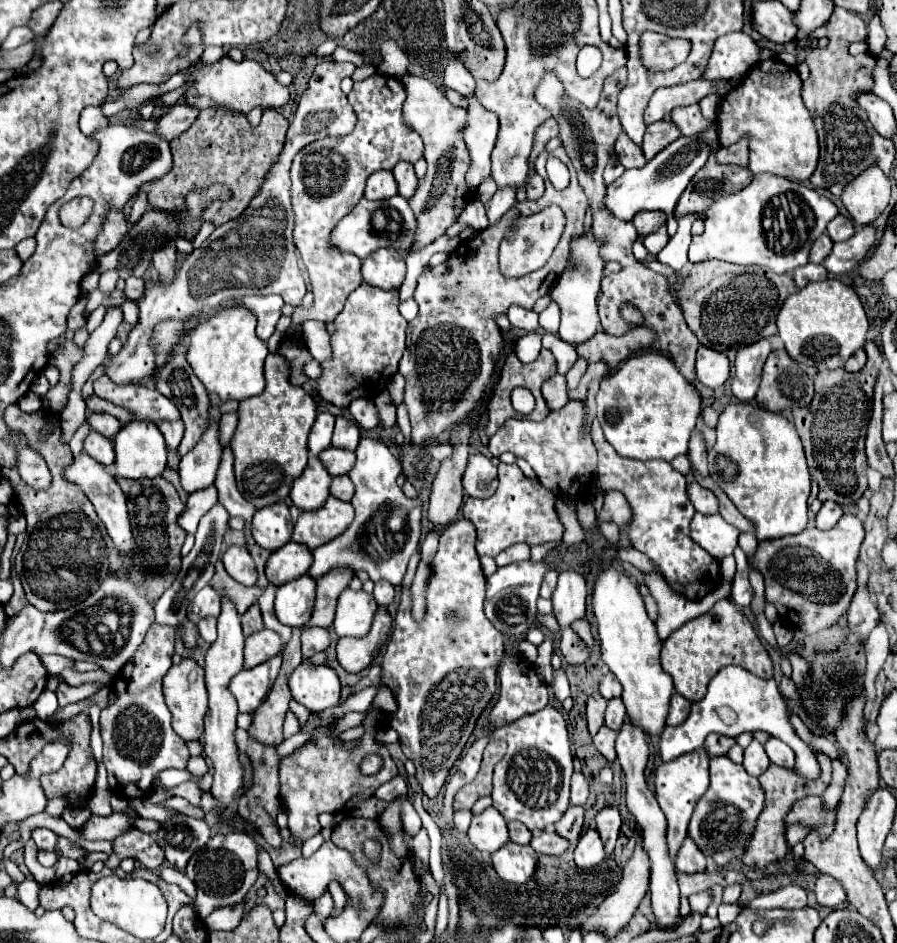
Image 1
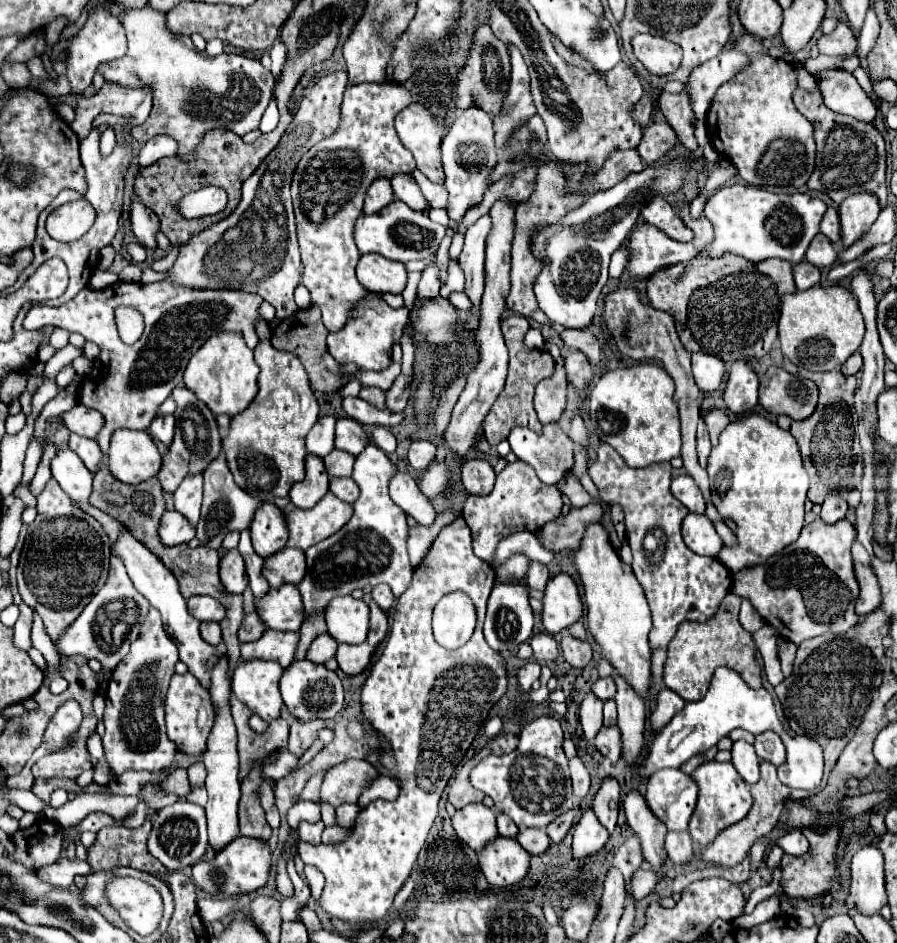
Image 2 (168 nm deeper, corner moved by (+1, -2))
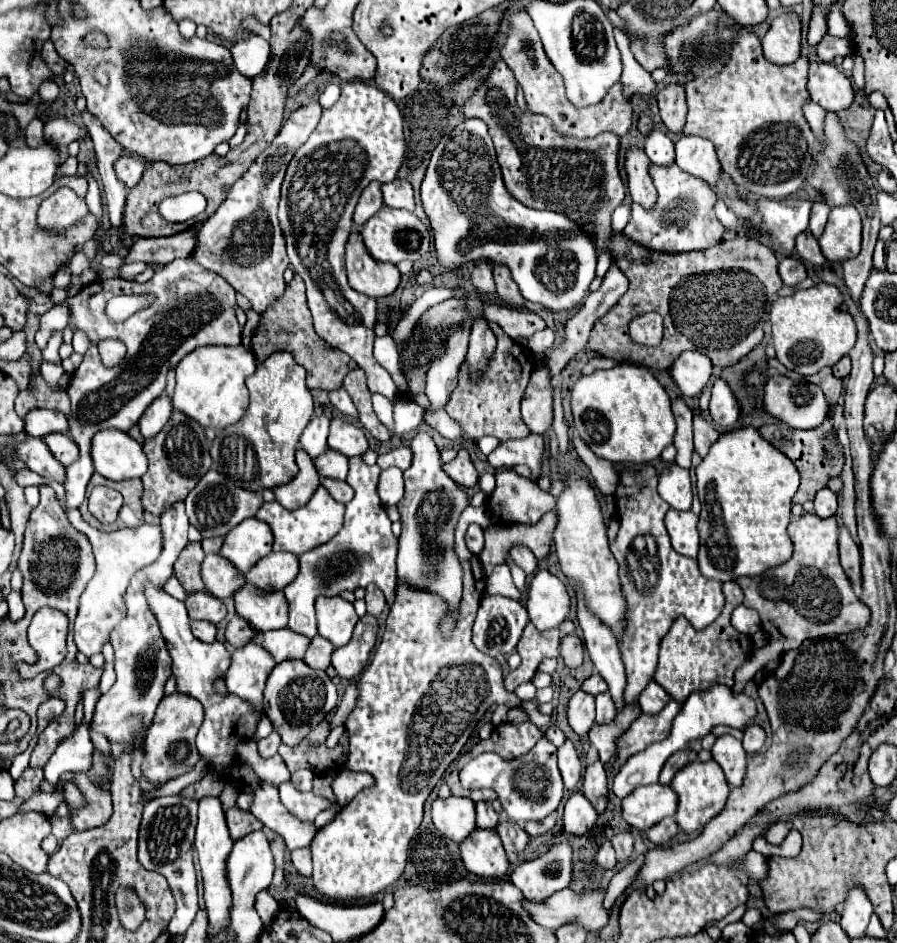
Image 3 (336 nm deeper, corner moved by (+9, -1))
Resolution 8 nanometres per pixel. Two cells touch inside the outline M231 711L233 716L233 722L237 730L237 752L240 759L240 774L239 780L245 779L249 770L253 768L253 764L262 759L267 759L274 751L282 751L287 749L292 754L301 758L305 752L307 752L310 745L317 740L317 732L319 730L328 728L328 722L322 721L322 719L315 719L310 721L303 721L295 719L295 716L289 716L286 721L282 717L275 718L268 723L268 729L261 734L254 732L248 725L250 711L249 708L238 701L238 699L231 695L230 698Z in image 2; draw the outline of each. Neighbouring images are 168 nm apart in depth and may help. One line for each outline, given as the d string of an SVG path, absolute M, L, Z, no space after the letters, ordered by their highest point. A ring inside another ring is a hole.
M231 695L230 698L233 722L237 730L237 752L240 759L239 780L245 779L253 764L262 759L267 759L274 751L287 749L289 741L288 722L278 717L268 723L268 729L261 734L254 732L248 725L249 708Z
M289 716L287 722L289 725L287 750L300 758L317 740L317 732L329 726L328 722L322 719L303 721L295 719L295 716Z

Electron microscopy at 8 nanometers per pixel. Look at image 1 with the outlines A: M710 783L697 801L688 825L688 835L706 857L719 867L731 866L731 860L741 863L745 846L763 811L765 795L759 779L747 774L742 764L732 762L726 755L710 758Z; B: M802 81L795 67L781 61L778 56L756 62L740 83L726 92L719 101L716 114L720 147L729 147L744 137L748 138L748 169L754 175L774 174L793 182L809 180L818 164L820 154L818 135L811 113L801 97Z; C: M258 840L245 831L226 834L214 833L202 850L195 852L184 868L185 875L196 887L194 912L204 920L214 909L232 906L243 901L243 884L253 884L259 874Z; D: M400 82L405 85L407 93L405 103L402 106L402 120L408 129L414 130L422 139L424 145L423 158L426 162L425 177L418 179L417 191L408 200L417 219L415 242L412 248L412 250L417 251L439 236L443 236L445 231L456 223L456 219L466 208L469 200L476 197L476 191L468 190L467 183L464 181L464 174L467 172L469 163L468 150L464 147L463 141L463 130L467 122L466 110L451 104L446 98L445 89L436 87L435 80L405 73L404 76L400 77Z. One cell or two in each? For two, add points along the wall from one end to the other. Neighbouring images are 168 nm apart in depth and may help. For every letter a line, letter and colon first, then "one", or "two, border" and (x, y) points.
A: one
B: one
C: one
D: one

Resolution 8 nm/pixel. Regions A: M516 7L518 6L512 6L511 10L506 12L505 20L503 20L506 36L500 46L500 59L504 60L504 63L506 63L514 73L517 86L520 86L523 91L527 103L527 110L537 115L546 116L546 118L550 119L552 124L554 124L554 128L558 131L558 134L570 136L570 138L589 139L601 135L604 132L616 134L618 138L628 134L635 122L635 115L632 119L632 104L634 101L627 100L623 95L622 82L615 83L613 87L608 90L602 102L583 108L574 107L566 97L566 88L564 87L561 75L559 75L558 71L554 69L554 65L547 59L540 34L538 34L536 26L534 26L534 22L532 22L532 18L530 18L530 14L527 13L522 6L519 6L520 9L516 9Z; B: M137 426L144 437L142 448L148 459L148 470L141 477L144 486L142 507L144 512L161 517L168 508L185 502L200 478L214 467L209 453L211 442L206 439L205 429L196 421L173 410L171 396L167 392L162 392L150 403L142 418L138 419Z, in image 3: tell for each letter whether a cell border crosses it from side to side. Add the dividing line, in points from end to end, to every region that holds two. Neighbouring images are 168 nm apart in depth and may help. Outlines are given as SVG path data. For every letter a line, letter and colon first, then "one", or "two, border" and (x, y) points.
A: one
B: two, border (172, 409), (166, 422), (157, 433), (144, 440)

